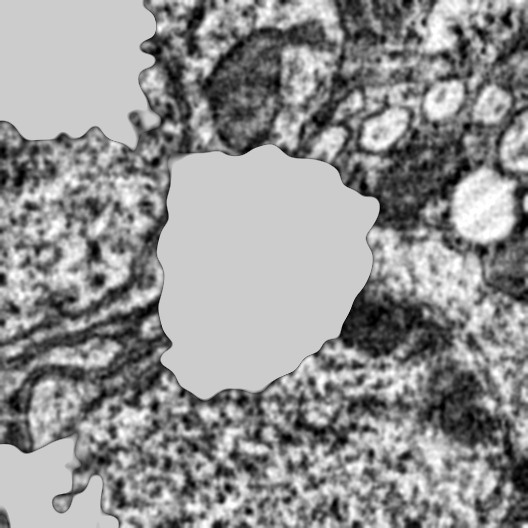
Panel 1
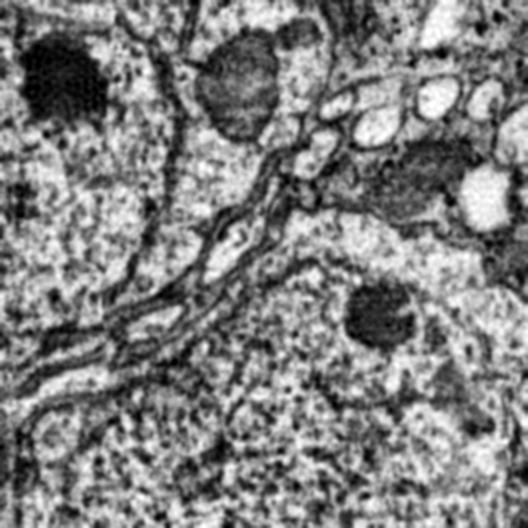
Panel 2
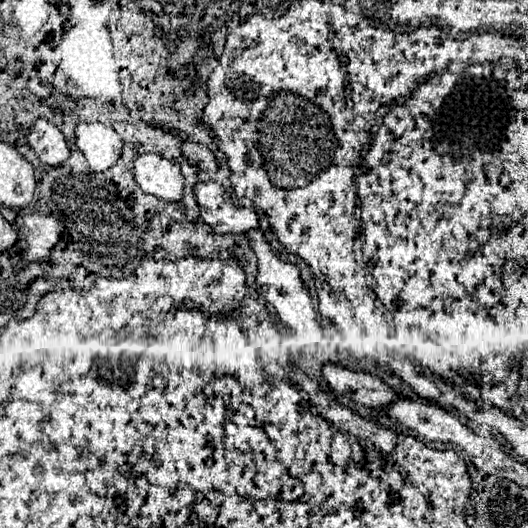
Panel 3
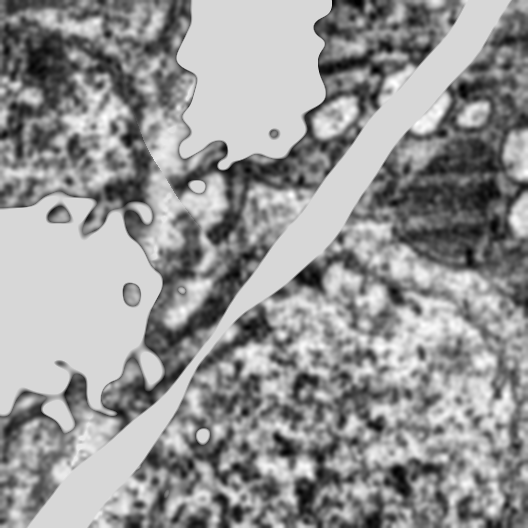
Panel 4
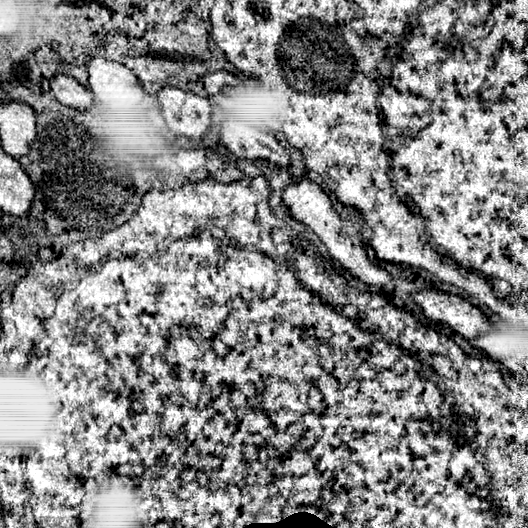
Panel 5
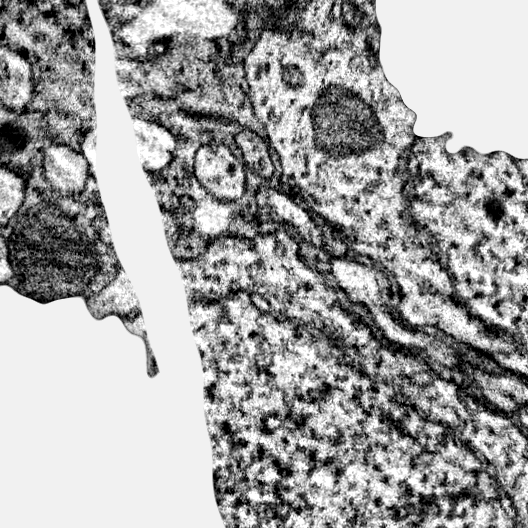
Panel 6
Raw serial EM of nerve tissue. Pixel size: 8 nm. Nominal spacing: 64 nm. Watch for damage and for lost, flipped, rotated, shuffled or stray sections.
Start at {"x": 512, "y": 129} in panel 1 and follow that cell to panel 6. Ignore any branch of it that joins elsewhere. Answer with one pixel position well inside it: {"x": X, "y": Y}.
{"x": 5, "y": 193}

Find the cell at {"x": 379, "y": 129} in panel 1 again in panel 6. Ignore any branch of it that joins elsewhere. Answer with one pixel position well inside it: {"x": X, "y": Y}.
{"x": 215, "y": 168}

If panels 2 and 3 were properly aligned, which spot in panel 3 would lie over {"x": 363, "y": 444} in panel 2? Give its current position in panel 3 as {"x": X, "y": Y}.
{"x": 126, "y": 489}

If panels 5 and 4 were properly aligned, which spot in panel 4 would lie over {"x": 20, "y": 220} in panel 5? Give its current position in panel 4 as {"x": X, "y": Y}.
{"x": 521, "y": 252}

